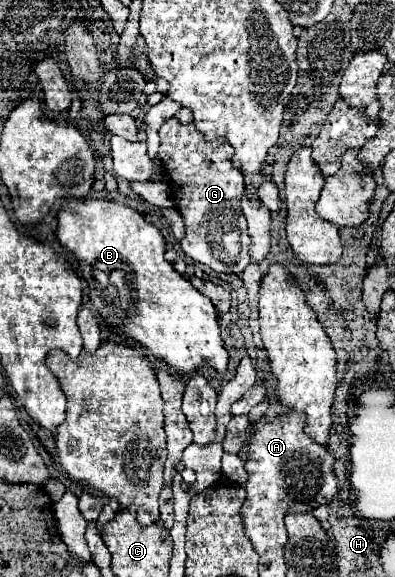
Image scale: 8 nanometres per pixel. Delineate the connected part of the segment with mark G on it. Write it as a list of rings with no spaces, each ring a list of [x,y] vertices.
[[[175,117],[159,127],[159,137],[159,159],[169,177],[171,193],[175,193],[177,209],[185,219],[187,235],[181,241],[183,253],[217,273],[243,273],[249,265],[251,239],[247,235],[247,221],[239,209],[243,175],[231,165],[233,147],[225,139],[205,141],[193,123],[183,125]]]

